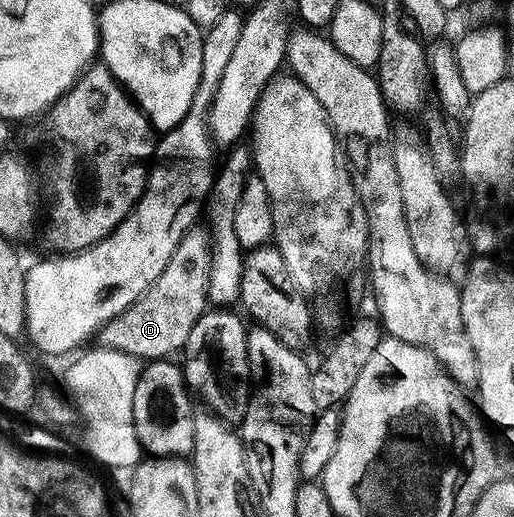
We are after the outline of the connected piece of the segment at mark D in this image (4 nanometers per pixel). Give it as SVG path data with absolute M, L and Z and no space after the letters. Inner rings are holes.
M200 223L190 226L182 235L162 275L158 275L151 287L129 309L122 311L122 315L102 326L98 334L99 348L122 351L144 363L179 354L186 339L190 339L194 323L198 323L198 319L209 308L211 262L211 232Z

